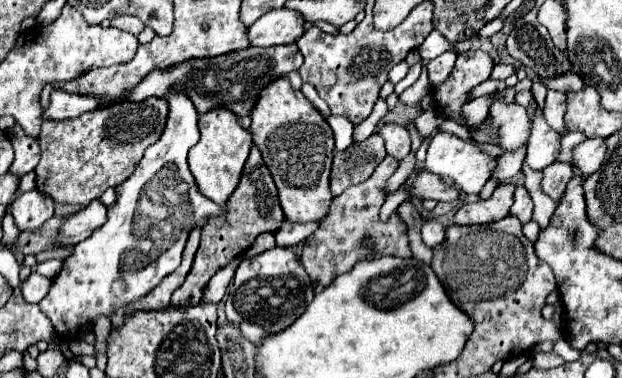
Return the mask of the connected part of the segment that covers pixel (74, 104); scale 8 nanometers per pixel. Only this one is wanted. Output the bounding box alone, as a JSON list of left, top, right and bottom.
[41,90,101,120]

